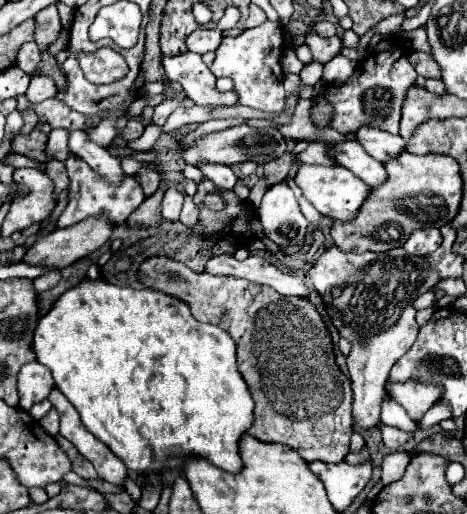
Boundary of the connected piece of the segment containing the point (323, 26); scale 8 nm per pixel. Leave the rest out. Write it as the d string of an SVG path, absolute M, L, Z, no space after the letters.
M322 19L322 21L318 21L318 23L314 25L314 31L316 31L320 37L334 37L334 35L336 35L336 25L330 23L330 21L326 21L326 19Z

